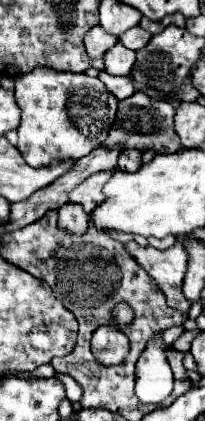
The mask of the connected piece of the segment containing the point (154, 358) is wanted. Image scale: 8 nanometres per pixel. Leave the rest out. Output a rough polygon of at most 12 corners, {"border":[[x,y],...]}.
{"border":[[170,327],[136,363],[136,397],[162,403],[172,393],[166,347],[185,331]]}

